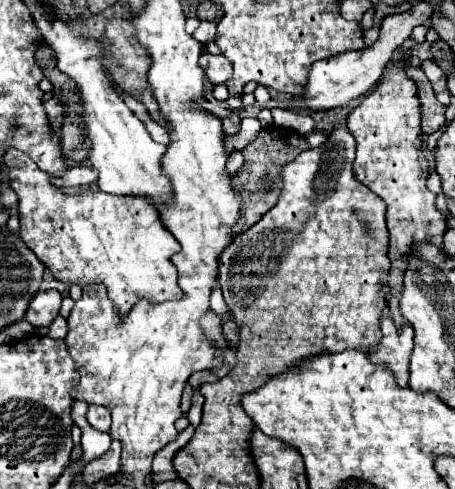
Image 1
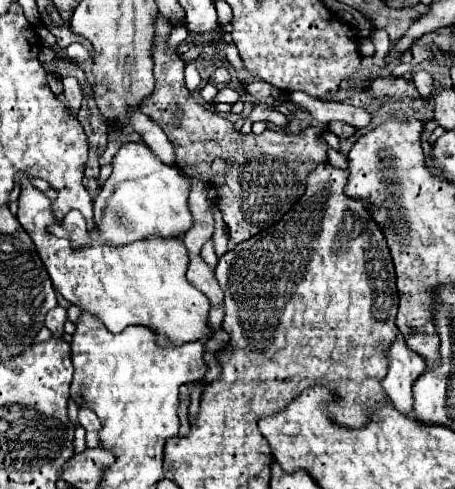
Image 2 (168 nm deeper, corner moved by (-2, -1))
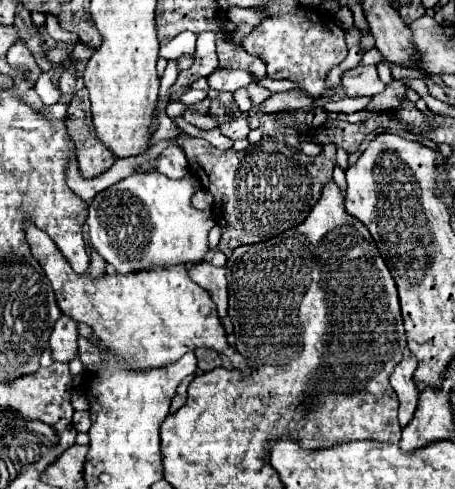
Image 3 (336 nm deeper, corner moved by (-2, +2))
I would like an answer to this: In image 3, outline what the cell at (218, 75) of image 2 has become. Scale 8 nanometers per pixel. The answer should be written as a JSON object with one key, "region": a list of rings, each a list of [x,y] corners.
{"region":[[[214,70],[208,76],[208,86],[212,90],[224,90],[224,92],[236,92],[238,88],[244,88],[252,84],[252,76],[248,76],[248,72],[244,70]]]}

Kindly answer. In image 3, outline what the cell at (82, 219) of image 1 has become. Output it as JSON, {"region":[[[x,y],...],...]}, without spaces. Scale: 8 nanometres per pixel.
{"region":[[[26,222],[26,242],[30,244],[32,256],[44,268],[62,314],[76,322],[88,324],[102,348],[122,358],[128,368],[162,368],[174,364],[186,352],[210,348],[224,354],[238,372],[244,372],[244,376],[250,374],[246,360],[240,358],[240,354],[228,344],[212,298],[190,280],[184,266],[154,268],[134,276],[108,272],[102,276],[102,280],[90,280],[92,276],[88,274],[76,276],[56,244],[30,222]]]}

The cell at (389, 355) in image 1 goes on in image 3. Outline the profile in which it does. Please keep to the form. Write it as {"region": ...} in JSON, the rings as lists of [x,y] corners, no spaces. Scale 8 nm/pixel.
{"region":[[[408,356],[408,358],[404,358],[396,366],[394,374],[390,376],[390,384],[392,384],[392,388],[396,390],[396,394],[400,398],[398,418],[400,418],[400,426],[402,428],[412,420],[414,410],[418,406],[418,394],[420,394],[420,390],[414,384],[414,378],[412,378],[414,372],[416,372],[416,358]]]}

